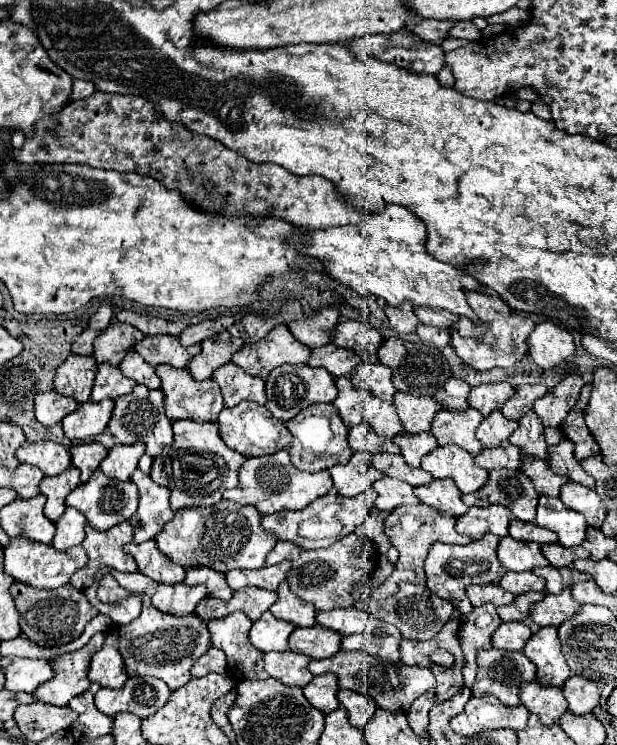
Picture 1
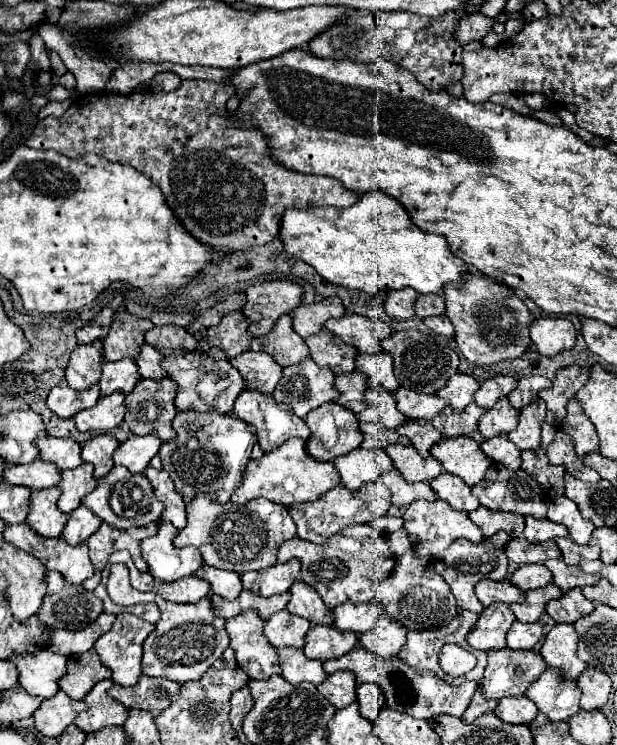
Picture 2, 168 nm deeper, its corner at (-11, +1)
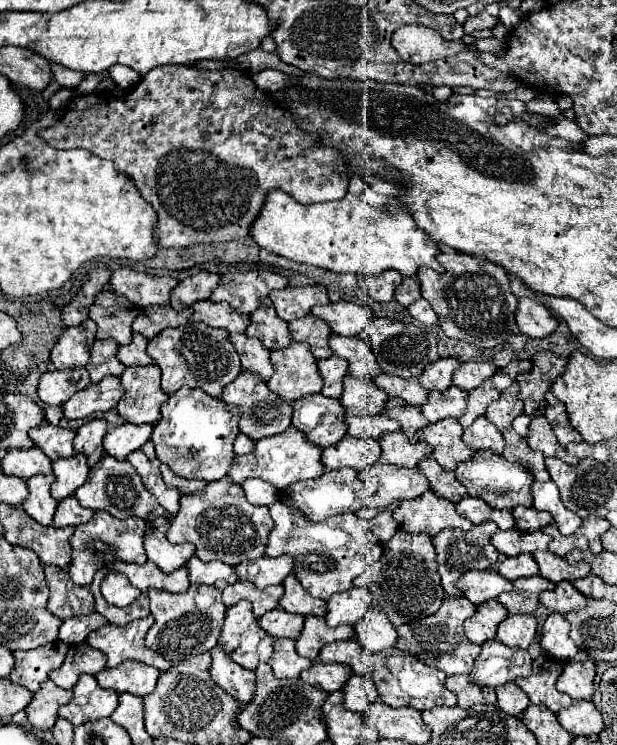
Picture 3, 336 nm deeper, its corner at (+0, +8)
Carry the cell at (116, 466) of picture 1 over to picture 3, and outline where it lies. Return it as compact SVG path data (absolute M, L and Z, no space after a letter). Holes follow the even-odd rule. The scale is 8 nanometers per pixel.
M123 423L109 431L103 439L105 451L115 459L125 459L129 453L141 449L151 439L153 425L133 425Z

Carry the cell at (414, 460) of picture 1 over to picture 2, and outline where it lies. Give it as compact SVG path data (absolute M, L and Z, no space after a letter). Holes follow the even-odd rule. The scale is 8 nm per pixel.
M420 420L404 422L400 428L396 428L396 432L400 432L402 436L408 436L408 440L416 446L416 450L424 458L428 458L432 444L442 440L442 434L436 428L432 428L430 422L420 422Z

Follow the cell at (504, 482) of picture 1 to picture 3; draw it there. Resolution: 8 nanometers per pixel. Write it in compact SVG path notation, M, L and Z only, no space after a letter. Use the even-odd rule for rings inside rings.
M475 451L475 455L467 463L459 463L455 469L455 477L467 487L469 497L479 497L493 509L513 509L517 505L533 507L531 483L533 477L523 465L515 465L505 461L505 457L493 451Z

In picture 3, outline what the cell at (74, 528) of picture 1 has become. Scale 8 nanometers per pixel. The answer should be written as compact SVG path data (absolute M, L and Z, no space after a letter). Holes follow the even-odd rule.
M67 497L67 499L59 501L59 507L57 507L55 517L53 517L53 527L57 527L57 529L69 527L69 525L77 527L77 525L89 521L91 517L93 517L91 509L81 507L75 497Z

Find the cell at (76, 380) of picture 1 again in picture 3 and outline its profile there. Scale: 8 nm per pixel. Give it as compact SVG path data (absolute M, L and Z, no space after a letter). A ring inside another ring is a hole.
M83 321L79 327L67 327L51 351L51 361L59 371L81 369L89 363L89 351L95 343L95 323Z

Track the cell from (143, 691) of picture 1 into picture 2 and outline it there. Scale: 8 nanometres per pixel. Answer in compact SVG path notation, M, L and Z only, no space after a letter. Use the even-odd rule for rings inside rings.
M140 676L136 686L124 688L120 684L114 684L110 688L110 696L124 704L126 708L140 708L148 710L154 716L158 716L164 708L170 706L170 698L180 690L180 686L174 680L168 678L152 678L152 676Z

